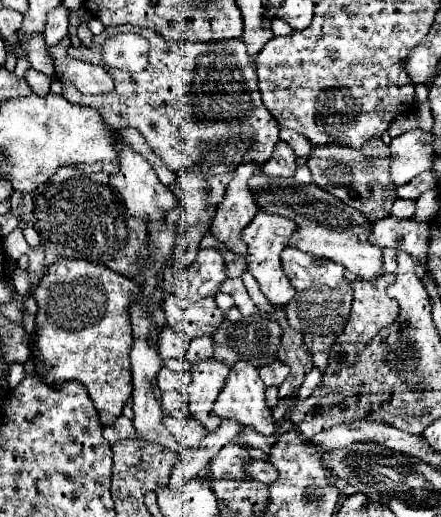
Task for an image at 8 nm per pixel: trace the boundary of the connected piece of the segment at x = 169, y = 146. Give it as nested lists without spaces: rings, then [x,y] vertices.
[[[125,25],[123,29],[105,29],[101,35],[95,35],[91,47],[69,45],[67,53],[69,57],[85,63],[105,65],[101,45],[115,33],[137,33],[149,39],[149,65],[139,73],[109,69],[115,81],[115,89],[109,95],[81,95],[81,91],[77,91],[69,79],[59,77],[63,83],[61,95],[67,101],[93,107],[99,111],[101,119],[105,119],[107,127],[139,129],[155,155],[171,171],[195,167],[209,149],[219,145],[225,137],[237,133],[253,137],[251,151],[256,153],[254,161],[259,165],[269,161],[273,147],[279,141],[279,123],[273,119],[273,115],[269,115],[261,101],[255,65],[241,39],[193,45],[187,41],[163,41],[163,37],[151,29]]]

